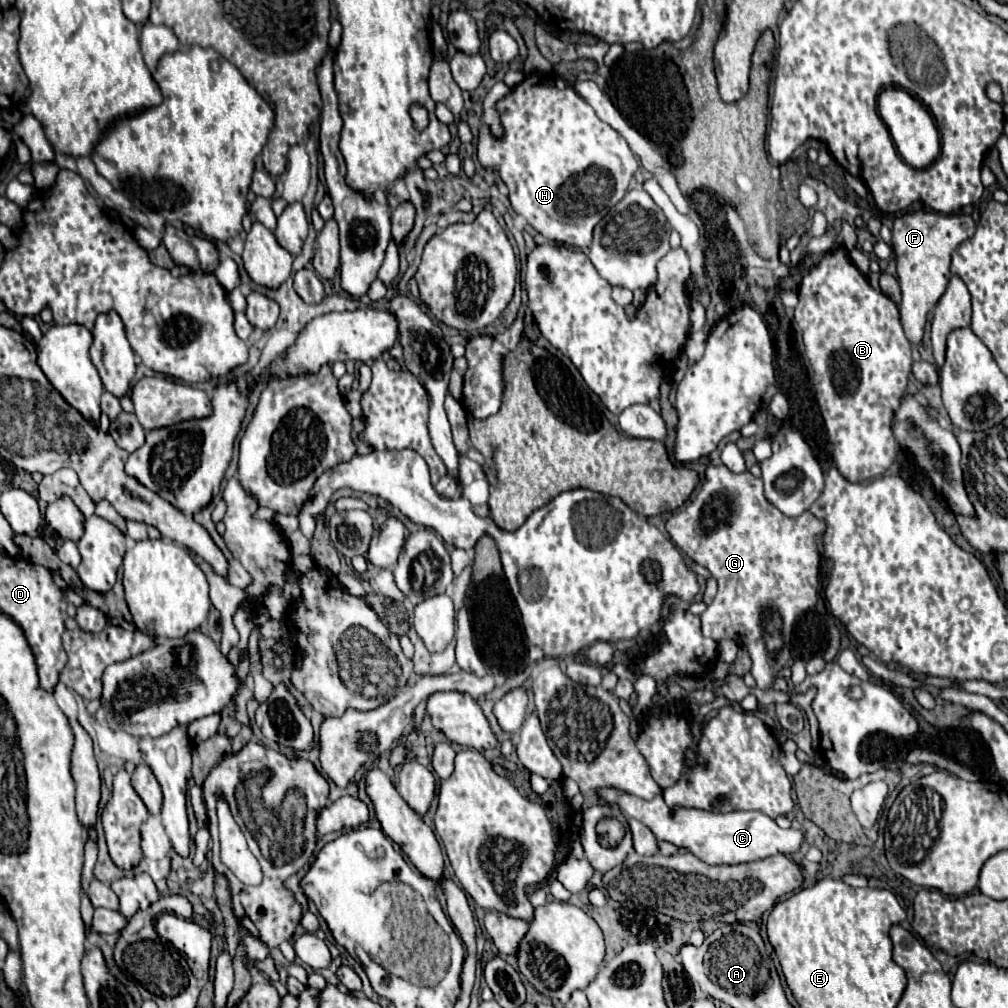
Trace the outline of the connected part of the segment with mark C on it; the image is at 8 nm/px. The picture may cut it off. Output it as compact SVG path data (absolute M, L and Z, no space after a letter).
M602 788L598 796L602 798L602 802L618 806L628 818L636 818L642 824L646 824L658 840L666 840L680 848L686 848L708 864L742 864L742 862L764 860L774 854L794 854L806 842L802 830L796 828L784 830L770 816L764 816L762 812L736 810L736 812L716 814L690 808L670 810L662 796L656 796L652 800L642 800L614 788Z

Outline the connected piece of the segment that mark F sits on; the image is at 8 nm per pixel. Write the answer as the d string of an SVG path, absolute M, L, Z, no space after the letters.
M916 210L894 220L892 250L896 254L898 282L902 288L900 320L912 344L918 344L924 334L926 316L944 294L950 280L950 256L964 240L972 238L976 222L968 214L938 214L930 210Z

